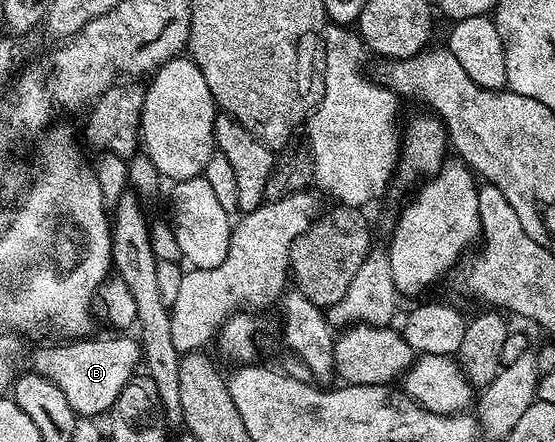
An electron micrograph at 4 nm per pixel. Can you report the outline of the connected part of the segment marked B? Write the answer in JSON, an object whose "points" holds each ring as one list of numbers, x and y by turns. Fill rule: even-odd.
{"points":[[89,335,83,339,72,339,67,343,56,343,49,349,40,349,32,357,31,368,50,379,70,402,72,410,84,419,99,418,99,413,107,414,118,399,122,387,131,377,137,376,142,361,142,350,135,336,96,337]]}

